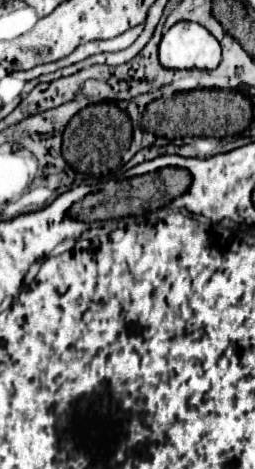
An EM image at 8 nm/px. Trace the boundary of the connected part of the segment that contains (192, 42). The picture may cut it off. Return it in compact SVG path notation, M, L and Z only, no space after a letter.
M177 22L163 34L159 62L171 70L213 70L221 62L221 46L201 24Z

